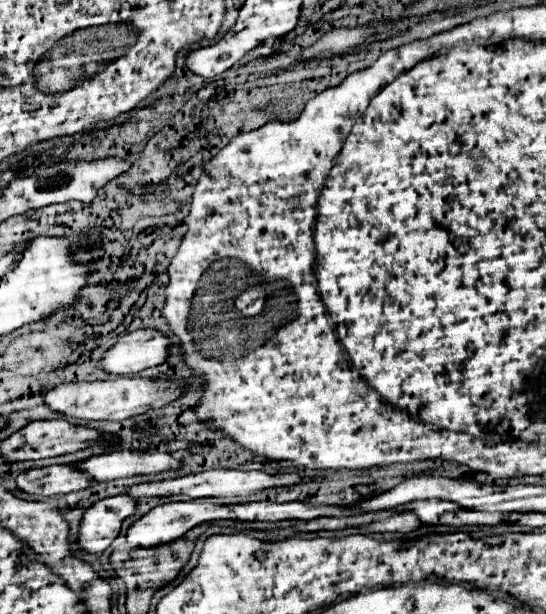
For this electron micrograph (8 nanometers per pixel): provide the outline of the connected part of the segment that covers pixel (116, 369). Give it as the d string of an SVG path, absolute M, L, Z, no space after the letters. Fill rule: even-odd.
M135 330L105 350L99 364L101 370L111 376L137 376L145 368L163 364L169 344L171 342L157 330Z

